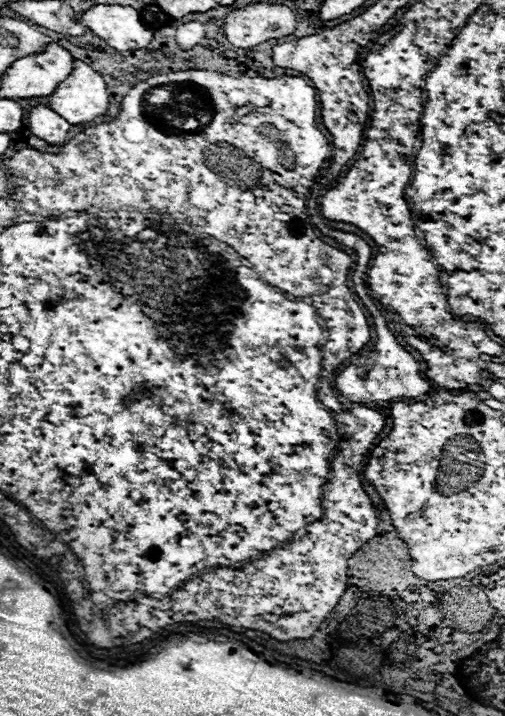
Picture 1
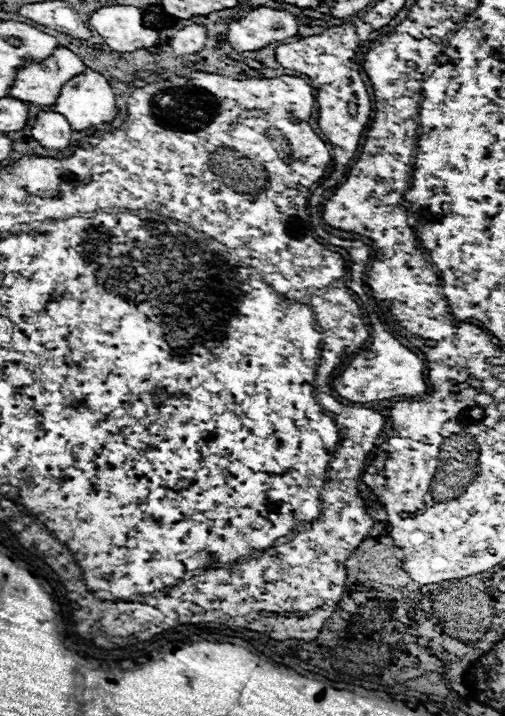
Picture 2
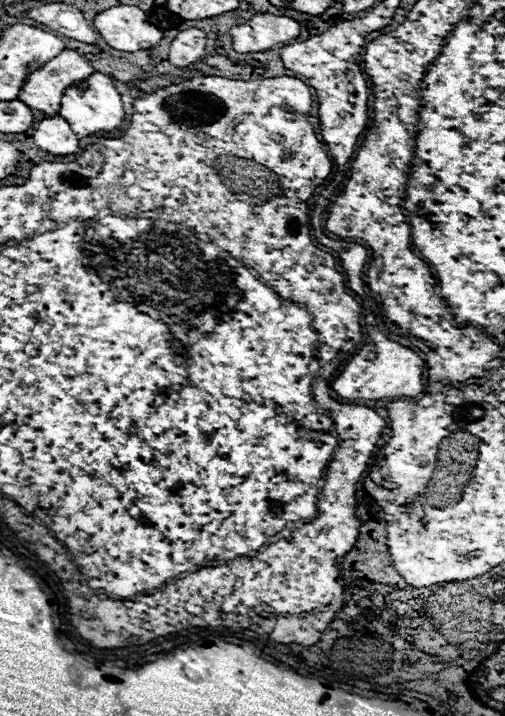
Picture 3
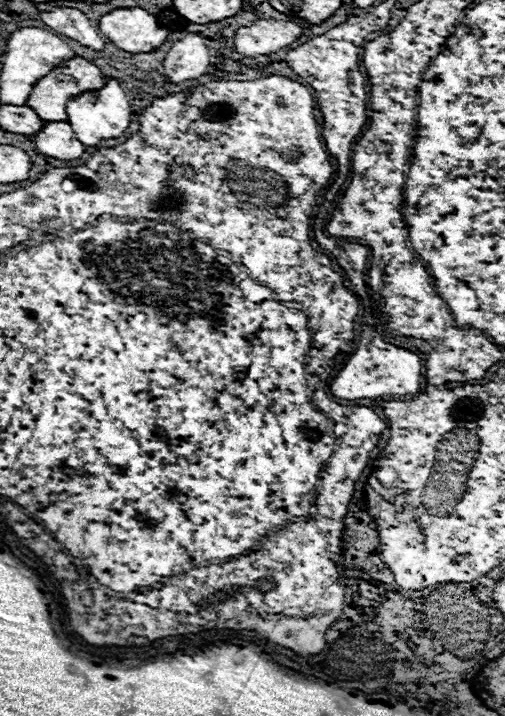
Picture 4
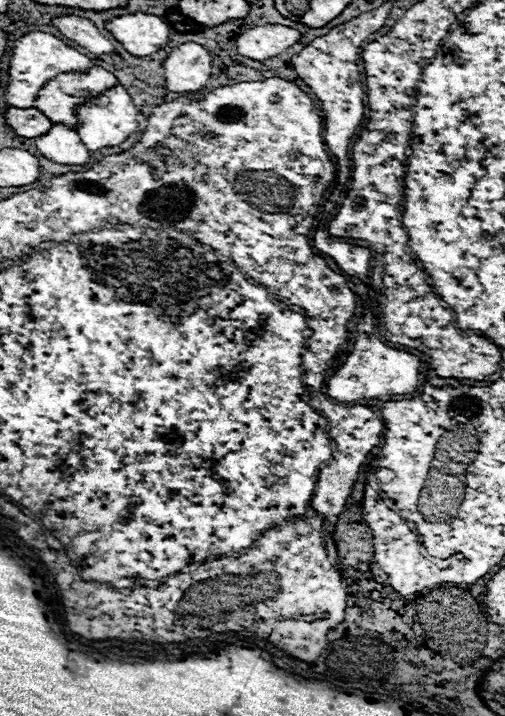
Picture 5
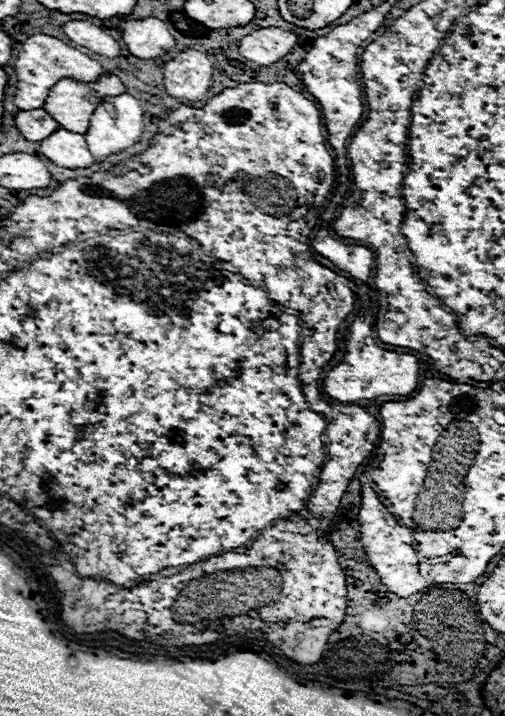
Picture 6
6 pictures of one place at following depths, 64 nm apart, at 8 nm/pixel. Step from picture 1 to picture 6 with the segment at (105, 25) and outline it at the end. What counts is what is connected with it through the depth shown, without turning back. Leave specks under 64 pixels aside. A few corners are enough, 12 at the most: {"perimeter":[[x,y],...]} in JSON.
{"perimeter":[[158,18],[122,22],[130,54],[142,60],[176,46]]}

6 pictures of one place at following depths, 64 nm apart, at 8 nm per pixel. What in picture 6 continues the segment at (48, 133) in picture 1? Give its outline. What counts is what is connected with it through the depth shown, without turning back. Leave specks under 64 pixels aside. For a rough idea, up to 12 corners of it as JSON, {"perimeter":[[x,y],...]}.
{"perimeter":[[56,130],[40,142],[60,168],[90,168],[94,156],[82,134]]}

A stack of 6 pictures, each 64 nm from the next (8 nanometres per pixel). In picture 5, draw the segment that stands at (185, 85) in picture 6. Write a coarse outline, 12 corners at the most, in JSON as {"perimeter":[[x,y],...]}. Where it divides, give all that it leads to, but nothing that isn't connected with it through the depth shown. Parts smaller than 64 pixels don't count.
{"perimeter":[[196,42],[170,52],[166,90],[200,94],[212,76],[212,56]]}

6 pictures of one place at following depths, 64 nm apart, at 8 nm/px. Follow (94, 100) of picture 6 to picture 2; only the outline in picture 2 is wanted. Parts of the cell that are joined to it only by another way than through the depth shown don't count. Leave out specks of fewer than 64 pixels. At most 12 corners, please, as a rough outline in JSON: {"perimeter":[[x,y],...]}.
{"perimeter":[[60,46],[52,58],[22,66],[10,96],[54,106],[64,82],[86,64]]}

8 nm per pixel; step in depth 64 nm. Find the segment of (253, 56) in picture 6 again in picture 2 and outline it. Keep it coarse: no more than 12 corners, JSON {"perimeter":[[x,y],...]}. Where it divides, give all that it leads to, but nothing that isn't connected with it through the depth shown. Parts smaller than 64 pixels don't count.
{"perimeter":[[260,6],[230,22],[228,42],[252,52],[296,34],[290,12]]}

